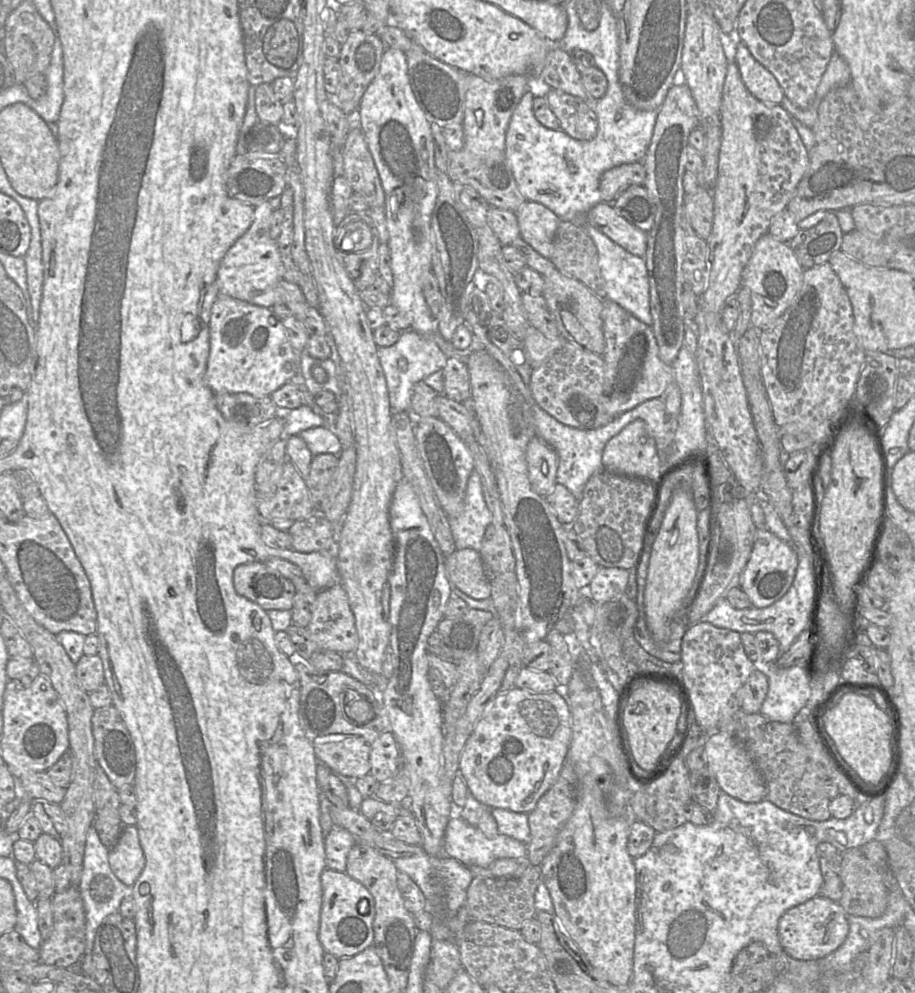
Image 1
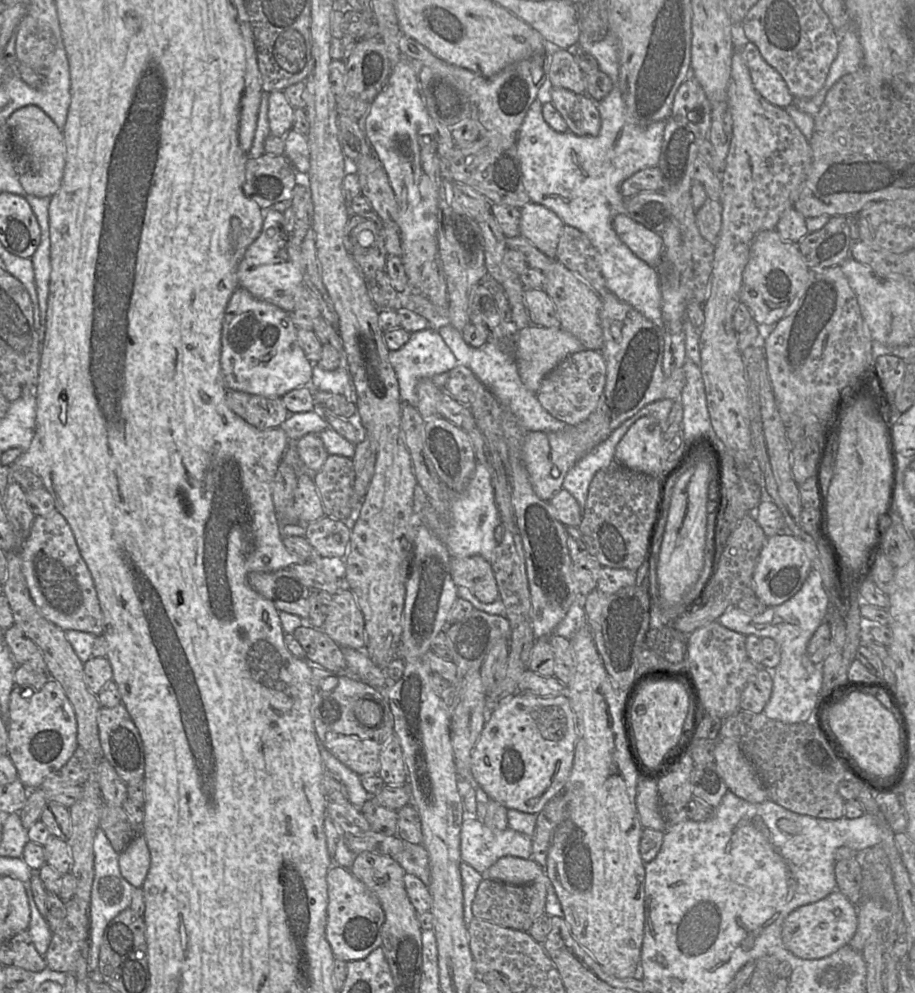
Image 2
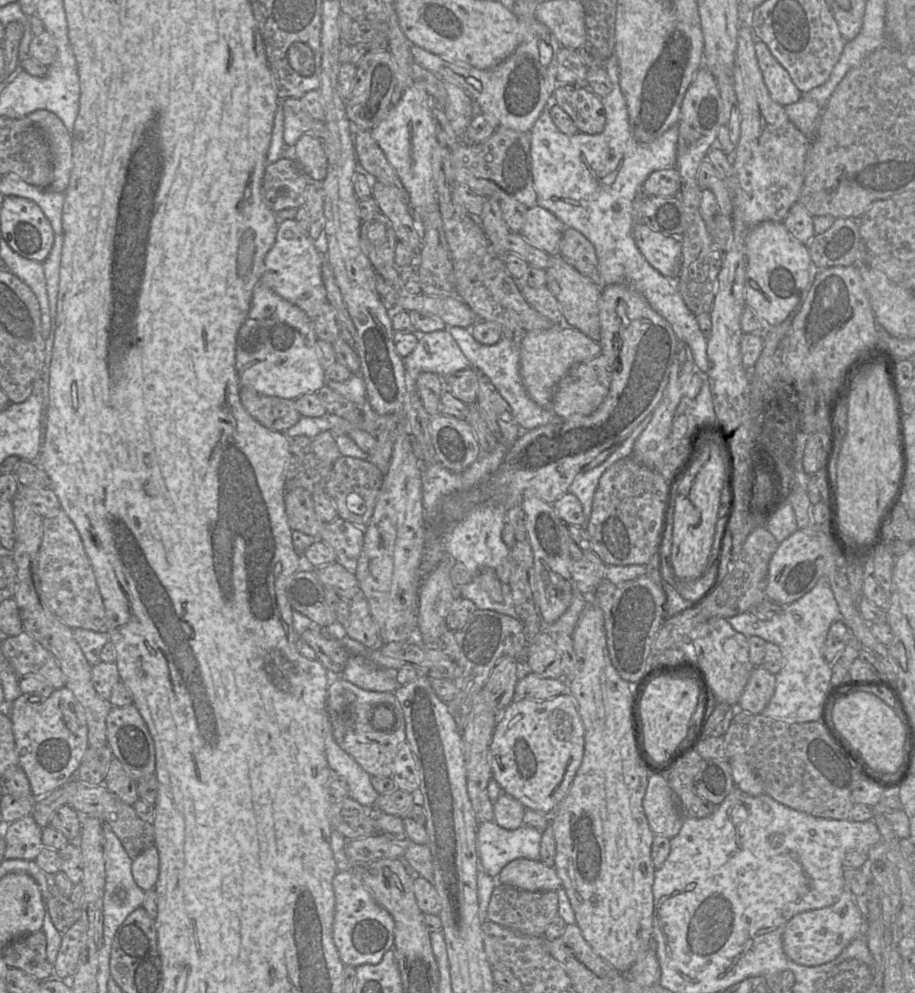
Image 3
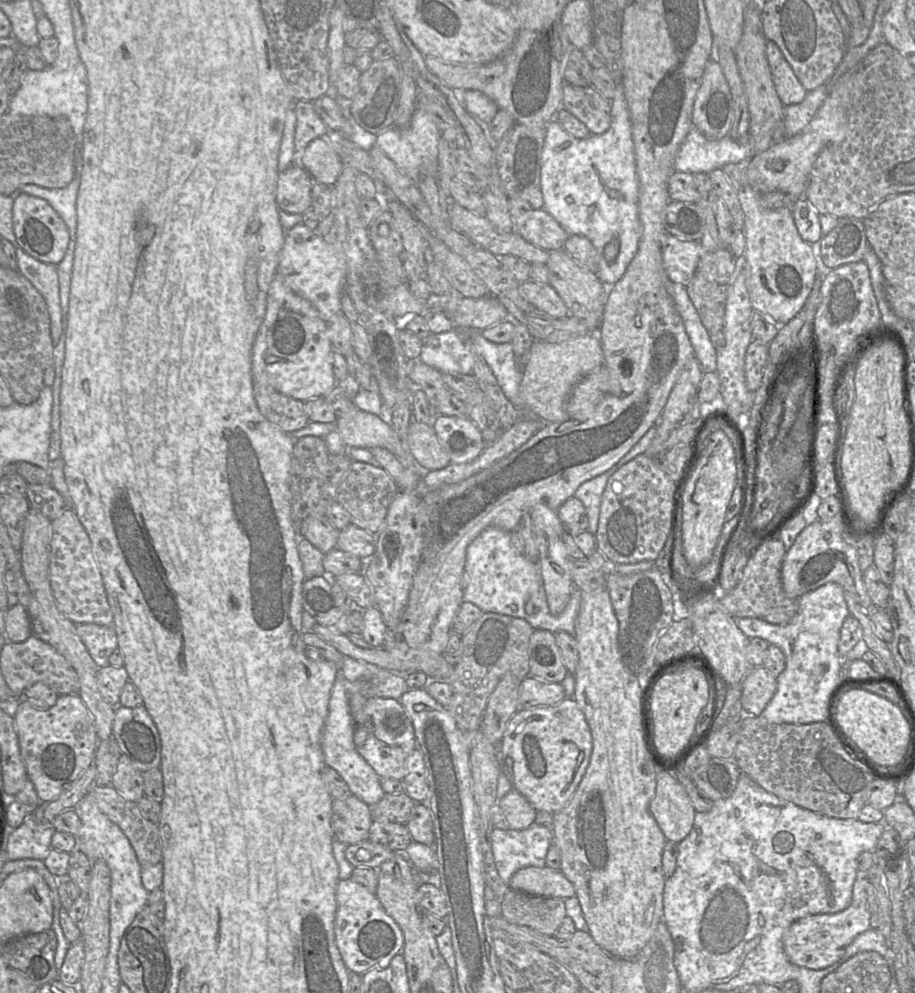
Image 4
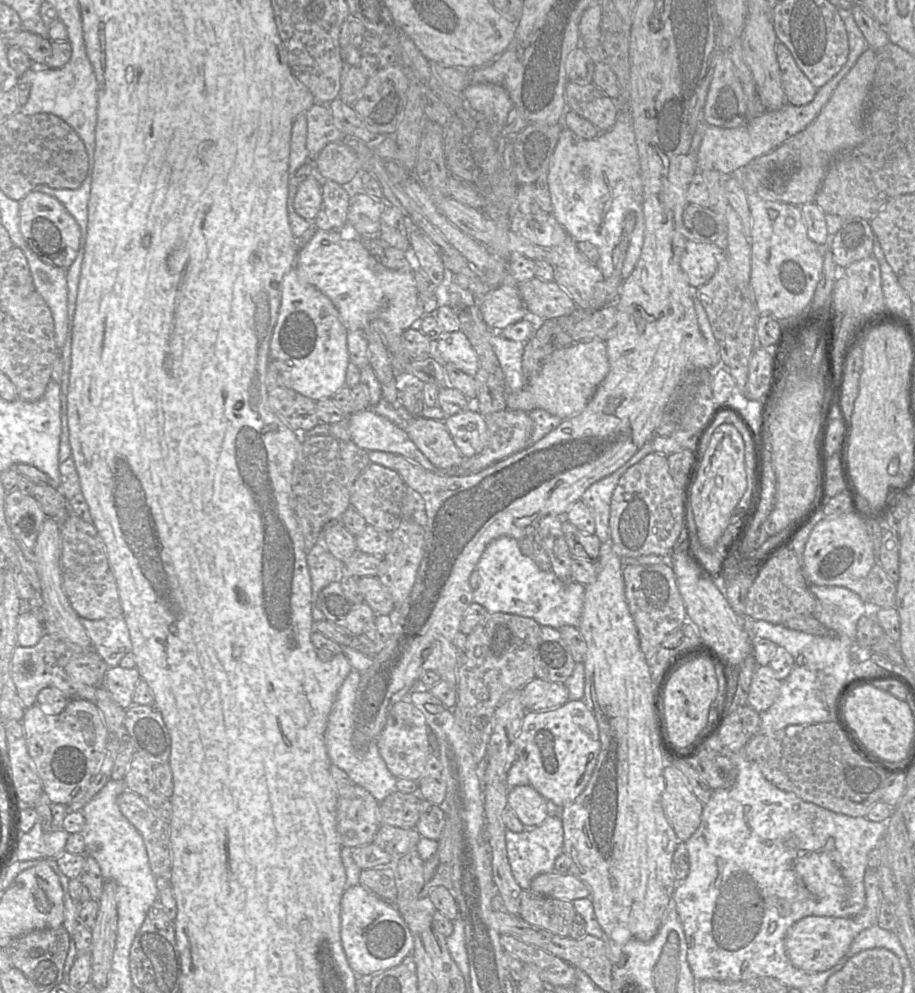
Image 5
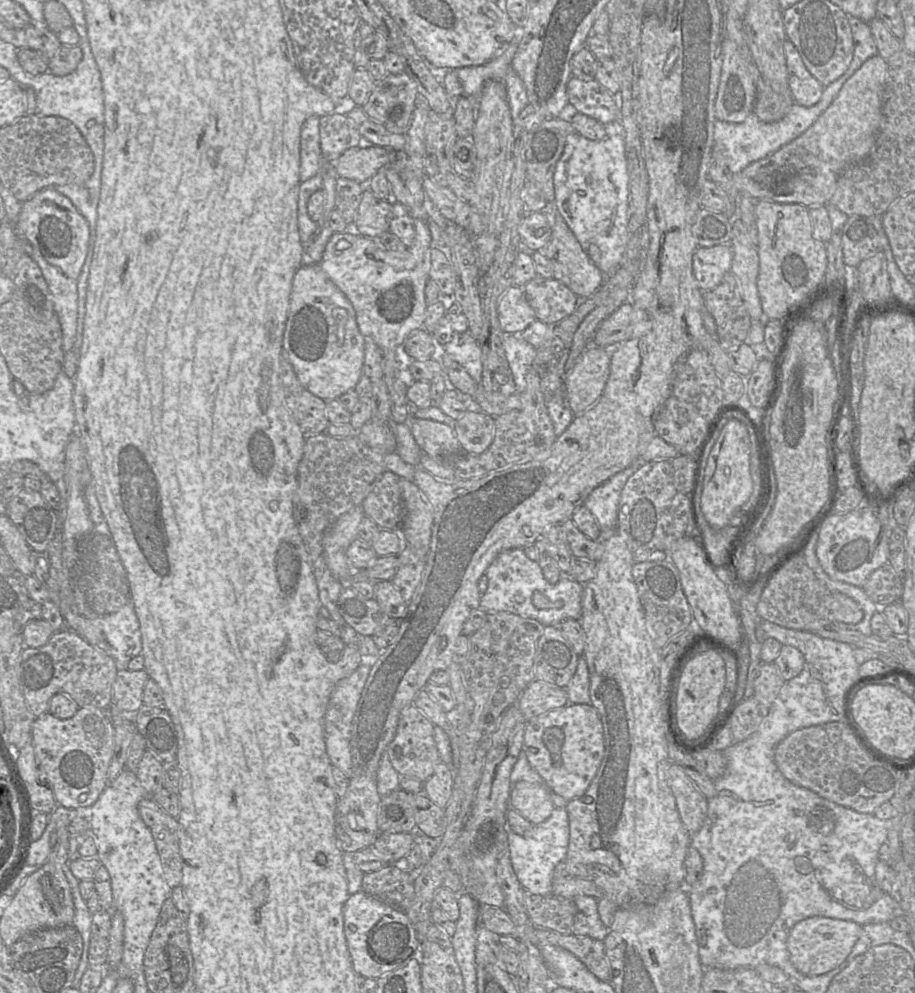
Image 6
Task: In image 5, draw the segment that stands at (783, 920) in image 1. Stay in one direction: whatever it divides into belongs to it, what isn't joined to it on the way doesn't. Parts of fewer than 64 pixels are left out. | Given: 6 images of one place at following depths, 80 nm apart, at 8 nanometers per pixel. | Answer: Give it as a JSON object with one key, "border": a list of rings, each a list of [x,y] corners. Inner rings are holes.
{"border":[[[876,868],[867,869],[864,875],[866,902],[862,911],[852,917],[810,915],[795,922],[787,931],[785,947],[792,964],[806,972],[826,971],[843,959],[854,938],[863,930],[874,926],[882,899]]]}

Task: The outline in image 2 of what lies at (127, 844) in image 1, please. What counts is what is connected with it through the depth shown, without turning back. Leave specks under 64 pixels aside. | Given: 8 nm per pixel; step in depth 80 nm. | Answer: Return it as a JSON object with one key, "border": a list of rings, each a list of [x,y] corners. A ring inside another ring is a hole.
{"border":[[[139,835],[119,853],[122,876],[135,888],[141,889],[151,867],[151,853],[145,836]]]}

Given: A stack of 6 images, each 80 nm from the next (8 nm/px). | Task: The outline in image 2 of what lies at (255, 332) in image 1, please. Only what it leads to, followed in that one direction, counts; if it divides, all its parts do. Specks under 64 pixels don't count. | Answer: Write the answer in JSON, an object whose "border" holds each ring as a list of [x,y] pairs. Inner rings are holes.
{"border":[[[238,288],[227,304],[221,333],[220,364],[227,389],[281,398],[293,389],[309,385],[313,363],[308,360],[299,346],[297,331],[298,328],[293,323],[290,313],[269,302],[253,297],[243,288]]]}

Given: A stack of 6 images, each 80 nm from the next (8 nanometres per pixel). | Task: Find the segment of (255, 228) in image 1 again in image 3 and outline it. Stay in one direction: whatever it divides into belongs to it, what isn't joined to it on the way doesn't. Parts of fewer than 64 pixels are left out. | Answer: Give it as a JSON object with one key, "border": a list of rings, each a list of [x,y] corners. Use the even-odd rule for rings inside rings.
{"border":[[[294,219],[280,222],[276,241],[265,256],[265,269],[259,283],[298,306],[311,319],[320,315],[322,307],[328,303],[322,278],[325,255],[316,247],[316,242],[317,239],[311,239]]]}

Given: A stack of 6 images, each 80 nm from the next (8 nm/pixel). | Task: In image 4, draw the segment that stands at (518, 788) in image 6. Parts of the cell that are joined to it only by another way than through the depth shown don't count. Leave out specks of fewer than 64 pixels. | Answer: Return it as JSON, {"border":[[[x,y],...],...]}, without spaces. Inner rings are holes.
{"border":[[[512,789],[497,802],[510,830],[523,830],[535,823],[537,810],[517,790]]]}

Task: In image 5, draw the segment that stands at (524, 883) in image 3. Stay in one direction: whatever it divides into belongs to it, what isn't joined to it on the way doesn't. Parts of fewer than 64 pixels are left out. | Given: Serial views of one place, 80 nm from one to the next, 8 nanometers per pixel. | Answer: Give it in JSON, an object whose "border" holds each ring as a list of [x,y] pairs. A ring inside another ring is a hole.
{"border":[[[556,871],[536,876],[530,890],[543,896],[573,901],[578,898],[590,897],[591,888],[584,881],[570,874]]]}

